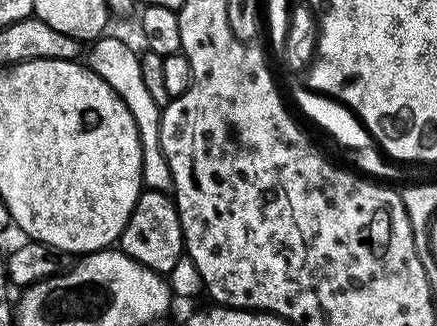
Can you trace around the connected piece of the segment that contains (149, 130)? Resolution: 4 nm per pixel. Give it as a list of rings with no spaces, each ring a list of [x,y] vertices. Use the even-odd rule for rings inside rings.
[[[100,35],[90,45],[91,53],[88,54],[86,63],[91,71],[96,72],[105,83],[129,106],[129,110],[135,119],[135,125],[139,131],[139,141],[143,147],[143,186],[144,189],[153,192],[172,191],[171,183],[173,174],[169,170],[169,162],[161,150],[161,138],[159,137],[159,117],[161,106],[153,102],[149,89],[145,87],[145,78],[141,78],[140,53],[134,52],[123,40],[115,36]]]

